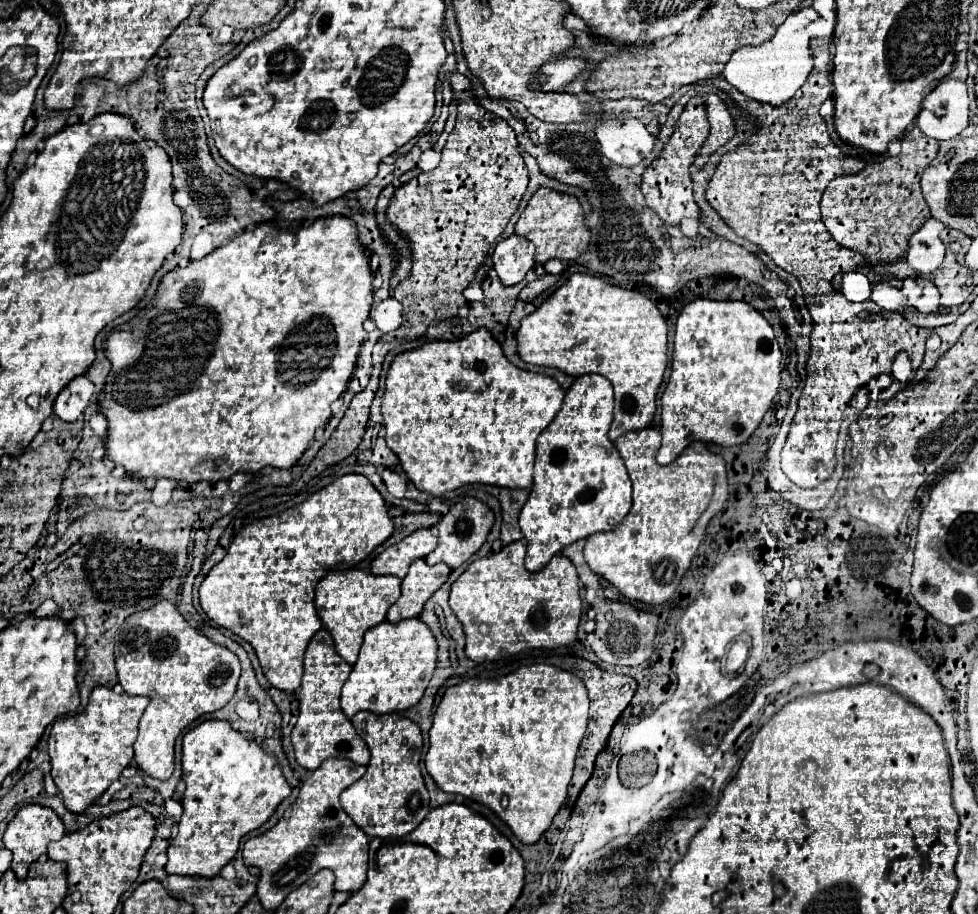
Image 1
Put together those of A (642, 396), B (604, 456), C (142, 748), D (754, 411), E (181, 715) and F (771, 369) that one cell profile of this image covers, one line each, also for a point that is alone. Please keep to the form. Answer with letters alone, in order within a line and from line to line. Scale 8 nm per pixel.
A
B
C E
D F

